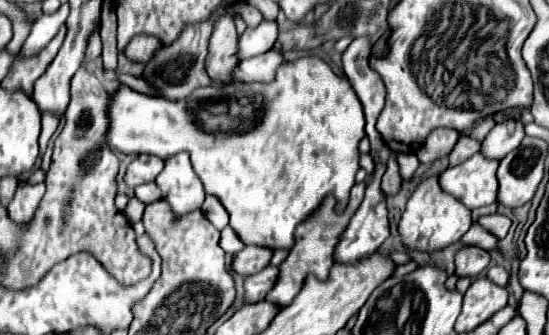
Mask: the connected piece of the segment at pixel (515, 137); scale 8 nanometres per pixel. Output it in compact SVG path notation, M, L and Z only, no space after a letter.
M509 119L503 123L497 123L489 135L483 139L481 143L481 153L489 159L501 161L509 151L517 149L523 141L525 133L523 133L523 123Z

